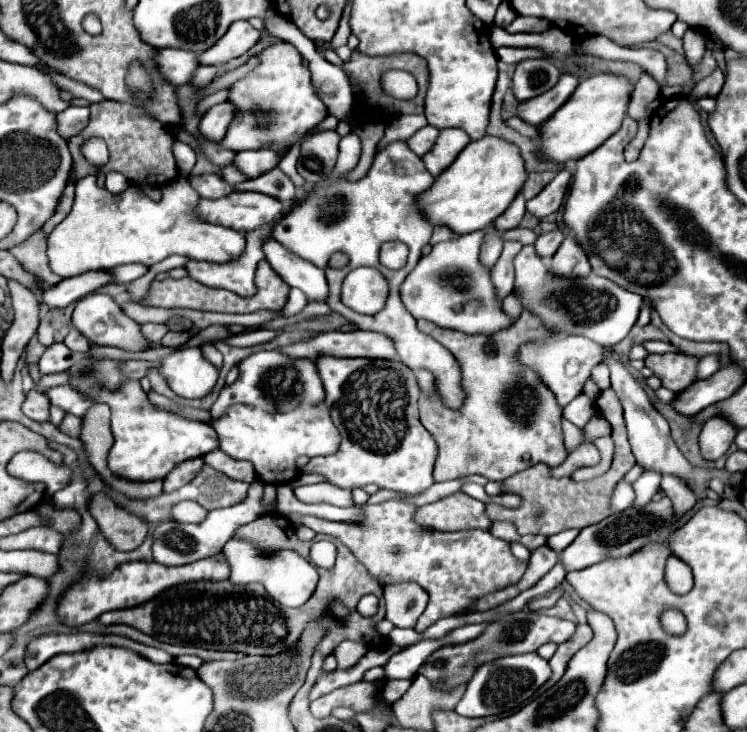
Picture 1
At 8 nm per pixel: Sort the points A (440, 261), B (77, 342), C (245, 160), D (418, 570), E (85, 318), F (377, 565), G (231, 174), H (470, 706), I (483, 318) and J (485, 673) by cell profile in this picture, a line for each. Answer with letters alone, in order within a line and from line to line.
A I
B
C
D F
E
G
H J

